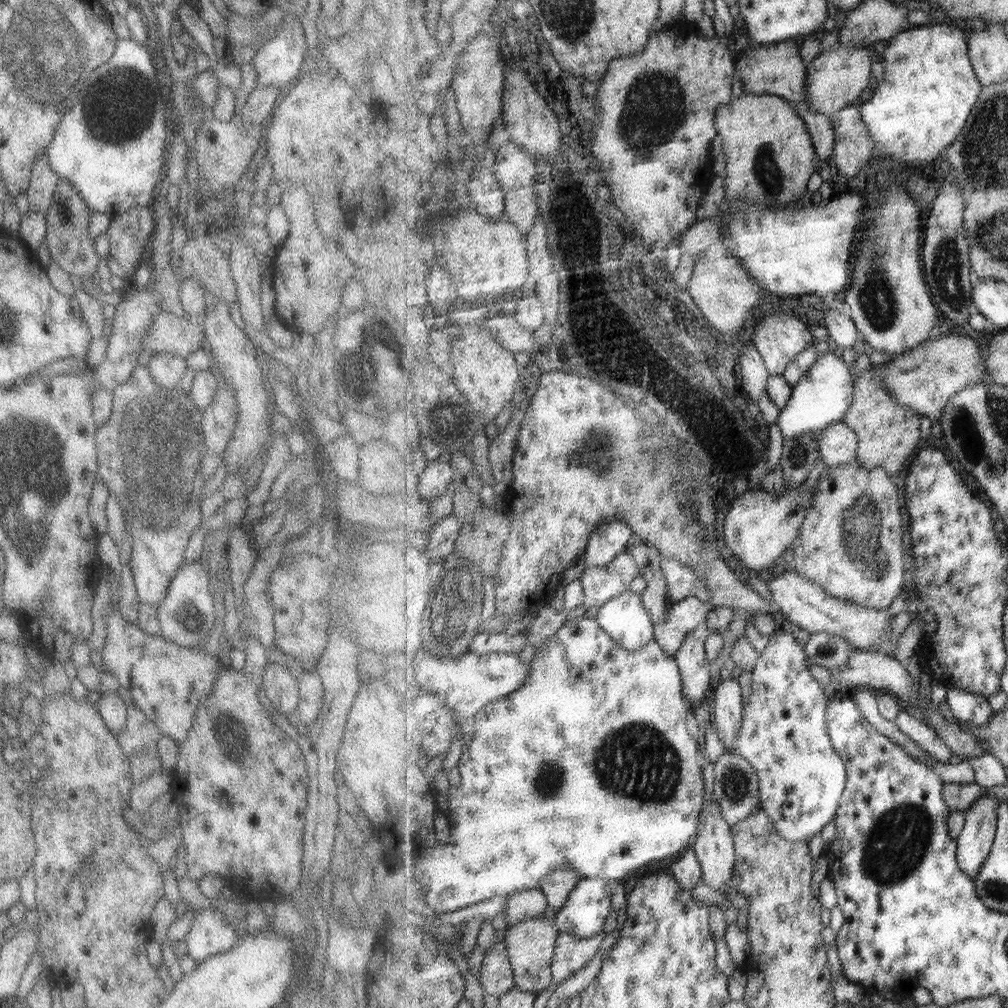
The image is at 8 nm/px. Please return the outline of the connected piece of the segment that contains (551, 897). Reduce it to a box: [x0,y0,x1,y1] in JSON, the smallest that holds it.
[540,869,583,911]

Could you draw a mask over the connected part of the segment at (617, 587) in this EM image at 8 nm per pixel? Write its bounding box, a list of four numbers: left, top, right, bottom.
[579,549,640,611]

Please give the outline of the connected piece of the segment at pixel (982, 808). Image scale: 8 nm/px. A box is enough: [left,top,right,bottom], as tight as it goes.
[958,789,1002,880]

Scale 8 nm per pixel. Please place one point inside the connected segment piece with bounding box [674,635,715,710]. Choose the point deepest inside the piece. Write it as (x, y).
(696, 669)

